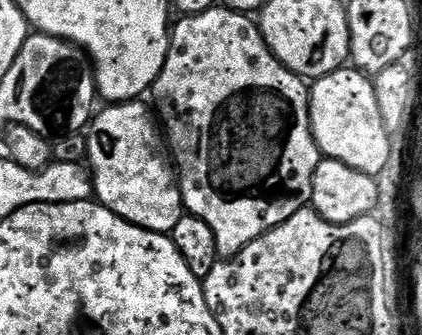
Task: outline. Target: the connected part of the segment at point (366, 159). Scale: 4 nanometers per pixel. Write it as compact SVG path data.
M340 69L325 77L314 80L310 84L311 96L311 128L320 152L326 158L336 159L366 175L379 176L388 164L390 147L393 142L392 132L385 129L385 121L381 121L381 108L377 105L375 84L364 72L358 69Z

